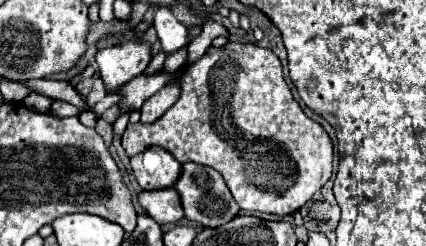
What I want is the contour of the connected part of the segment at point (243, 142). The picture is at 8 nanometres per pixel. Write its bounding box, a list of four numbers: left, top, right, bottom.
[115,42,333,214]

